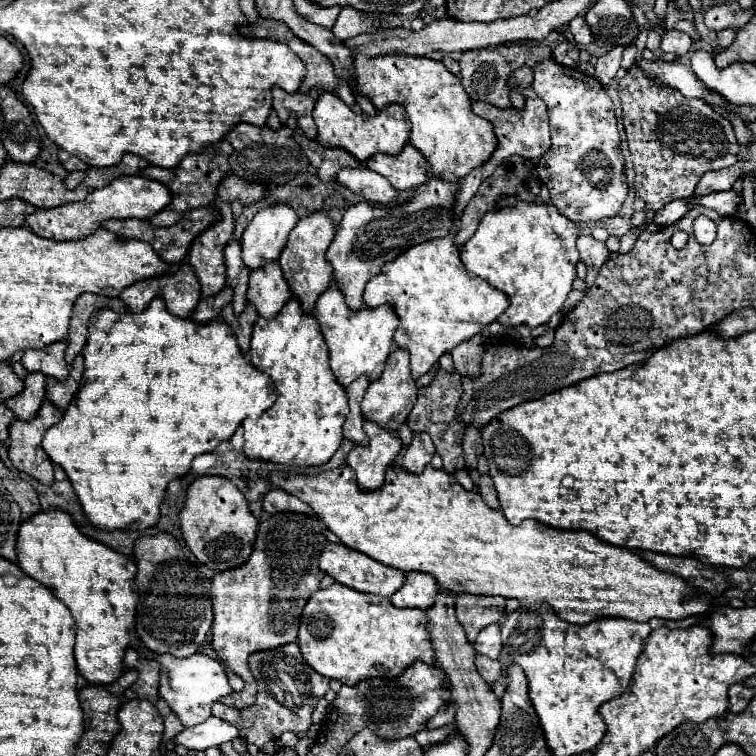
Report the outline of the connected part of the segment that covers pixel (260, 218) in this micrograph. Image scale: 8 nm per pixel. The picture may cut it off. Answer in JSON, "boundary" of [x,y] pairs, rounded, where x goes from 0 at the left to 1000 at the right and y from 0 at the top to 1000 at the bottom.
{"boundary":[[[361,271],[343,279],[319,316],[319,343],[327,356],[345,356],[356,345],[366,345],[382,306],[393,298],[396,287],[388,274]]]}

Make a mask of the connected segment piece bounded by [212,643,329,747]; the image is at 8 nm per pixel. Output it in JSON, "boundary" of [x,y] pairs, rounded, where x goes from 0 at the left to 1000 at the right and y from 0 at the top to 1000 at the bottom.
{"boundary":[[[393,851],[374,853],[364,861],[335,864],[329,869],[329,882],[343,906],[340,930],[329,938],[311,940],[308,935],[286,929],[280,935],[280,946],[298,951],[300,956],[308,956],[316,964],[316,975],[340,988],[348,988],[351,983],[369,978],[377,967],[403,972],[411,962],[411,943],[419,927],[435,914],[435,898],[422,893],[414,882],[403,877]]]}

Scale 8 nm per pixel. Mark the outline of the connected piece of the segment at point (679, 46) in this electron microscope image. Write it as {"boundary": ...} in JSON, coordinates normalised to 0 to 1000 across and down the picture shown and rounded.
{"boundary":[[[888,38],[888,41],[882,41],[877,46],[874,67],[877,70],[888,70],[893,75],[903,75],[903,73],[909,73],[914,67],[914,60],[917,60],[917,54],[914,54],[914,49],[909,44]]]}

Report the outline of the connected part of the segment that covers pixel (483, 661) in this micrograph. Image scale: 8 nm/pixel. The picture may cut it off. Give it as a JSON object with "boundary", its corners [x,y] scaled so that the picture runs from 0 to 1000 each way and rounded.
{"boundary":[[[631,866],[628,872],[628,882],[634,888],[634,893],[649,903],[649,901],[657,901],[663,896],[663,880],[657,872],[647,872],[647,869],[639,869],[639,866]]]}

